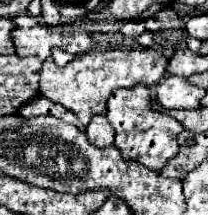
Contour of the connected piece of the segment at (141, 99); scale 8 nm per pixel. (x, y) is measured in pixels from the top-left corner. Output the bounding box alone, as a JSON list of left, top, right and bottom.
[107,86,183,170]

